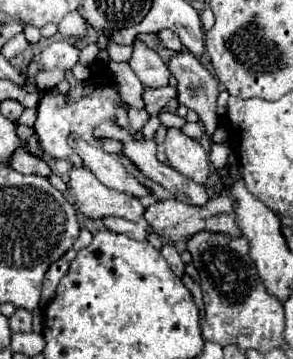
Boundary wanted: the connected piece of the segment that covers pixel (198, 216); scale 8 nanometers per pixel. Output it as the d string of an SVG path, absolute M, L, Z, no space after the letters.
M220 193L218 197L212 197L206 205L188 205L180 199L166 199L166 201L158 201L152 203L150 207L146 207L144 219L148 223L148 227L158 233L162 239L166 241L180 241L180 239L190 239L194 233L200 231L212 231L212 233L226 233L230 237L240 237L242 231L236 223L236 211L234 211L234 201L228 193Z

